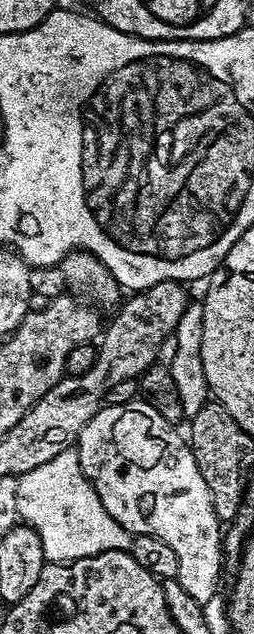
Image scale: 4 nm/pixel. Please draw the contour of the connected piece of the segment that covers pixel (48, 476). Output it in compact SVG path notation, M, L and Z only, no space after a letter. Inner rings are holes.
M76 449L59 452L47 464L31 468L31 472L17 478L19 484L20 521L39 532L46 563L74 562L112 550L128 550L134 535L129 534L103 508L103 500L87 480L79 464Z

